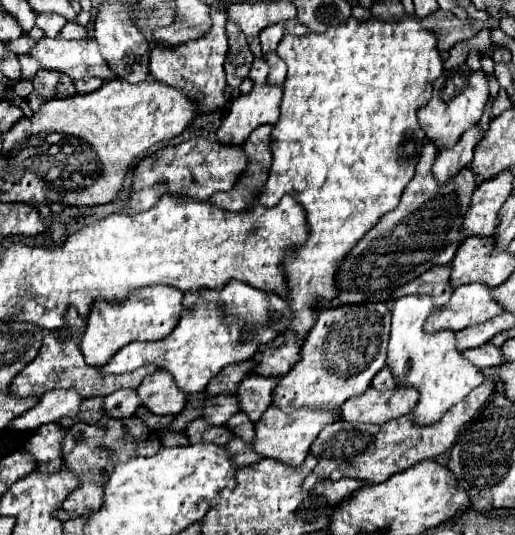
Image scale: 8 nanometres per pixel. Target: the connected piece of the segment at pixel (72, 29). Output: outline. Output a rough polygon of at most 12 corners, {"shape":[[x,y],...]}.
{"shape":[[67,22],[61,30],[63,38],[87,40],[89,34],[83,26]]}

